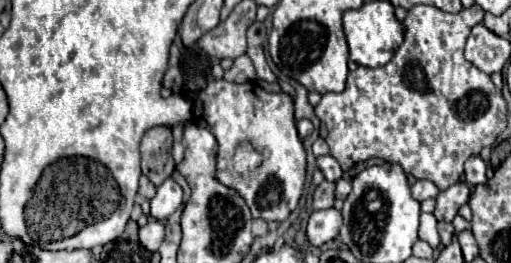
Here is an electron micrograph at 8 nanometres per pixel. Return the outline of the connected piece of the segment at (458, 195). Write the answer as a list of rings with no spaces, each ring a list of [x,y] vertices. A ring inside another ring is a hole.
[[[456,183],[452,187],[448,187],[446,191],[440,191],[440,195],[436,197],[436,209],[434,209],[434,217],[436,221],[452,221],[458,215],[458,209],[468,203],[470,197],[470,189],[466,183]]]

